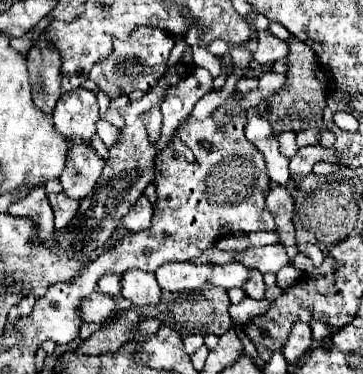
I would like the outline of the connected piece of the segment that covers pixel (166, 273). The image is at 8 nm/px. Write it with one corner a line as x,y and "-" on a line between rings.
167,262
155,270
157,284
169,292
197,290
211,280
213,262
193,264
193,262

